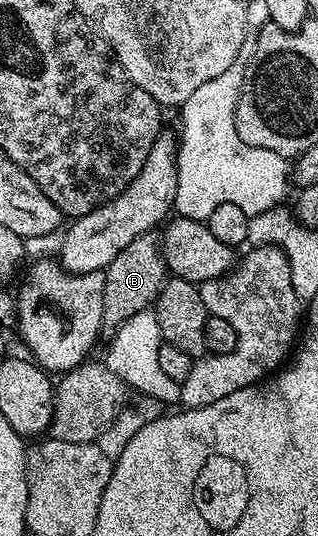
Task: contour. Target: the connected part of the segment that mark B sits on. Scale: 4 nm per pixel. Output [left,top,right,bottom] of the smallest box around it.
[103,232,169,331]

